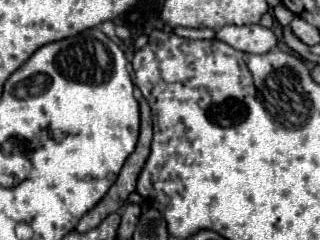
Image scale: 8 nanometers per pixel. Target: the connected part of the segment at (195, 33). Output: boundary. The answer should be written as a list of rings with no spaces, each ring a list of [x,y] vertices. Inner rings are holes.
[[[177,27],[173,31],[178,36],[188,38],[190,40],[212,40],[215,38],[215,31],[207,28],[193,29]]]

